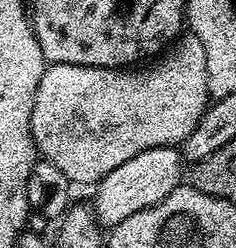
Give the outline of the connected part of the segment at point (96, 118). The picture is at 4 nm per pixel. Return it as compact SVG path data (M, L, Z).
M187 32L150 64L138 68L50 63L43 71L41 84L37 84L31 131L36 151L46 161L61 168L70 182L97 184L109 176L113 168L121 168L125 160L133 160L133 156L149 148L178 147L197 129L208 105L204 47L195 34Z

